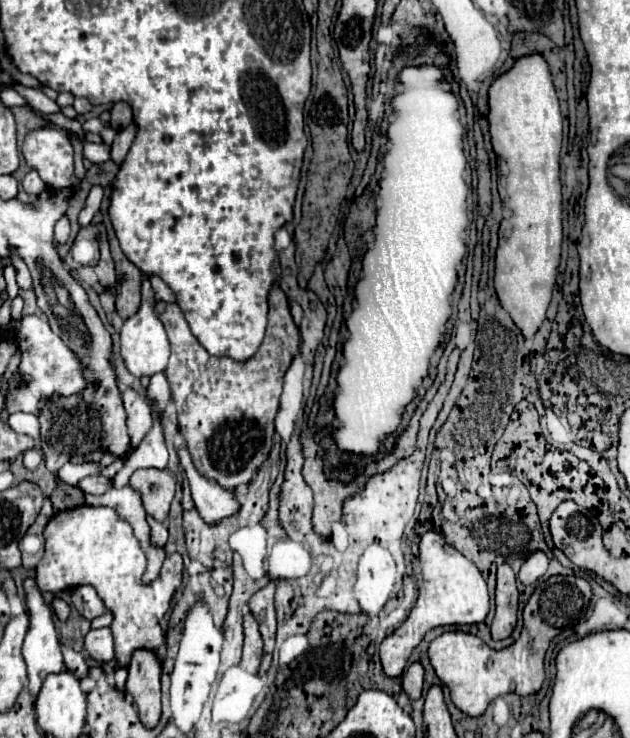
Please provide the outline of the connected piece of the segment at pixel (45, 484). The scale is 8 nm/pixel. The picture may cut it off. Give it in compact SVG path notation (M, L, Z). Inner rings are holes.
M42 453L42 462L37 468L37 474L42 474L41 481L37 483L43 492L45 497L49 497L53 492L56 484L53 474L46 468L44 462L44 453Z

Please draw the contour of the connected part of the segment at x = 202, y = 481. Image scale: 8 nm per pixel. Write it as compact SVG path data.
M185 446L179 448L179 458L181 458L181 466L187 474L189 486L191 486L191 494L193 494L193 502L201 514L201 518L207 524L217 524L233 514L239 512L239 502L235 498L233 492L221 488L215 480L201 476L193 462L189 452L185 450Z

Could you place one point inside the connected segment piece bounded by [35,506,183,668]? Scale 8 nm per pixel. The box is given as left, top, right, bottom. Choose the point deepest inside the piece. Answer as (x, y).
(85, 545)

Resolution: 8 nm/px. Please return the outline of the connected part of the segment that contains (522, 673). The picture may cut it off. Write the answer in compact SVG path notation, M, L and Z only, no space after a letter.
M551 576L547 580L537 582L535 592L531 594L525 610L523 610L523 630L521 638L503 650L493 650L483 644L481 638L465 632L445 632L435 638L429 646L429 660L435 668L441 682L451 692L451 702L467 716L481 716L491 700L501 694L519 694L529 696L541 690L545 680L543 660L551 640L559 634L557 608L573 608L573 622L581 618L589 606L591 594L585 590L585 580L577 576Z

